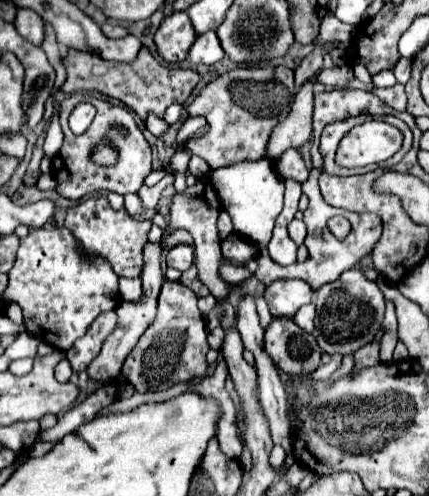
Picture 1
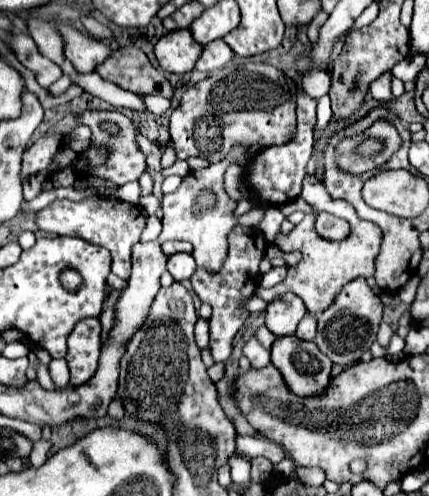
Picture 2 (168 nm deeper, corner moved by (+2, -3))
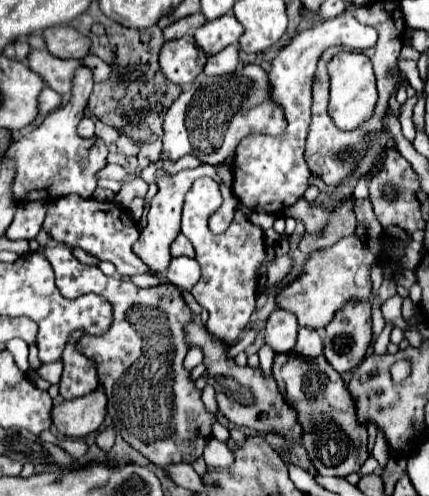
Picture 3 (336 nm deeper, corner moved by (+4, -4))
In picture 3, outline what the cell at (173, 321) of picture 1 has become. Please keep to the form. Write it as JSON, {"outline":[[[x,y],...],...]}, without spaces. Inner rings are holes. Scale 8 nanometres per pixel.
{"outline":[[[68,245],[38,247],[38,251],[54,267],[56,285],[64,299],[76,301],[84,293],[98,293],[114,305],[114,325],[110,327],[110,333],[106,333],[106,337],[80,337],[76,341],[76,349],[86,355],[98,371],[100,385],[108,397],[106,411],[112,419],[114,429],[118,429],[118,433],[130,447],[138,449],[146,459],[150,459],[162,469],[170,463],[190,463],[200,457],[206,441],[212,439],[210,427],[216,419],[204,409],[200,391],[190,381],[190,373],[182,367],[182,361],[188,351],[184,343],[184,323],[188,323],[192,315],[182,299],[180,289],[168,285],[142,289],[124,277],[106,277],[98,267],[78,263]]]}

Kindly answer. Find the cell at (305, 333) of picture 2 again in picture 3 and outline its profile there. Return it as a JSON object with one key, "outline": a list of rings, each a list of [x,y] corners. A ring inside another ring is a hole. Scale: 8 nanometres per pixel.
{"outline":[[[300,327],[298,329],[298,343],[296,343],[296,347],[294,347],[292,353],[298,355],[298,357],[314,359],[314,357],[320,357],[322,351],[324,351],[324,345],[322,345],[322,339],[320,339],[318,331]]]}

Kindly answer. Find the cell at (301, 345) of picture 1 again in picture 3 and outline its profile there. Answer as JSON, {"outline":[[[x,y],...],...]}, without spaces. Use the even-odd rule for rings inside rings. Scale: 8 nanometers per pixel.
{"outline":[[[280,353],[274,359],[272,377],[284,401],[296,411],[296,421],[302,427],[302,445],[318,475],[348,477],[350,473],[360,471],[364,461],[370,457],[368,431],[366,425],[358,421],[354,399],[340,373],[334,371],[324,357],[306,361],[292,353]]]}

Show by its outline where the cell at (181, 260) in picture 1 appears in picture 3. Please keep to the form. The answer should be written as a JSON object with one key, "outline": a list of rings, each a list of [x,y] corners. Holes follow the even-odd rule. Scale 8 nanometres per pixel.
{"outline":[[[174,257],[170,261],[170,267],[166,269],[166,277],[176,287],[190,291],[200,279],[200,265],[196,259],[190,259],[190,257]]]}

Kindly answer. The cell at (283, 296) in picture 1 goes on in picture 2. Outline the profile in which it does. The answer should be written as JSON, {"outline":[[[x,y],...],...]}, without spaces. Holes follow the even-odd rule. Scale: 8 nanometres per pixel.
{"outline":[[[286,292],[266,306],[266,326],[274,336],[288,336],[294,334],[296,324],[304,314],[304,302],[296,294]]]}

